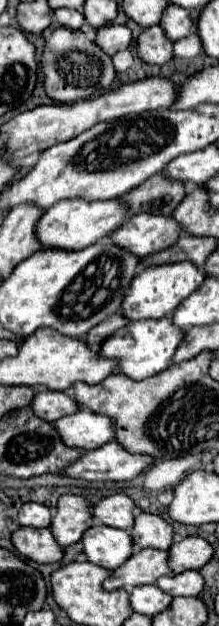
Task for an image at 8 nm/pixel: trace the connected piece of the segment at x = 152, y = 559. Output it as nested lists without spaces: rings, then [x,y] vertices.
[[[146,548],[132,552],[132,558],[128,558],[120,570],[112,572],[102,586],[104,590],[123,588],[131,593],[134,586],[154,584],[160,576],[172,576],[172,570],[168,568],[168,552]]]

